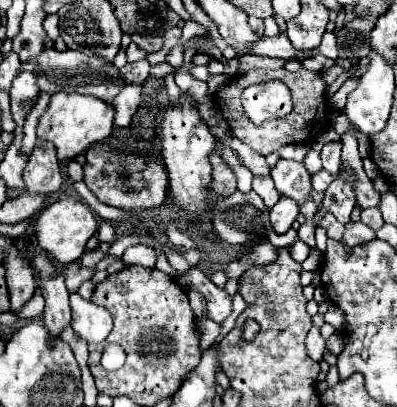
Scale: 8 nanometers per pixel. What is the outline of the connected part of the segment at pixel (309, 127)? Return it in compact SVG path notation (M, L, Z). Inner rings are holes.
M252 69L240 77L234 77L228 81L228 85L214 95L214 103L216 107L222 111L224 119L228 121L230 125L230 131L234 137L238 137L242 143L250 145L254 151L258 151L260 155L270 155L274 153L278 147L282 145L288 145L288 143L308 143L312 141L318 133L322 133L324 129L330 127L330 119L328 117L328 101L324 97L324 89L326 89L326 83L322 79L320 73L316 71L308 71L308 69L300 69L296 73L290 73L286 69L278 69L278 71L266 71L266 69ZM272 79L278 79L282 83L286 83L292 91L292 101L294 101L294 111L284 117L284 119L274 119L274 121L266 121L264 125L256 127L248 117L246 113L242 111L242 105L240 105L240 93L248 87L248 85L254 85L254 83L266 83L266 81L272 81Z

